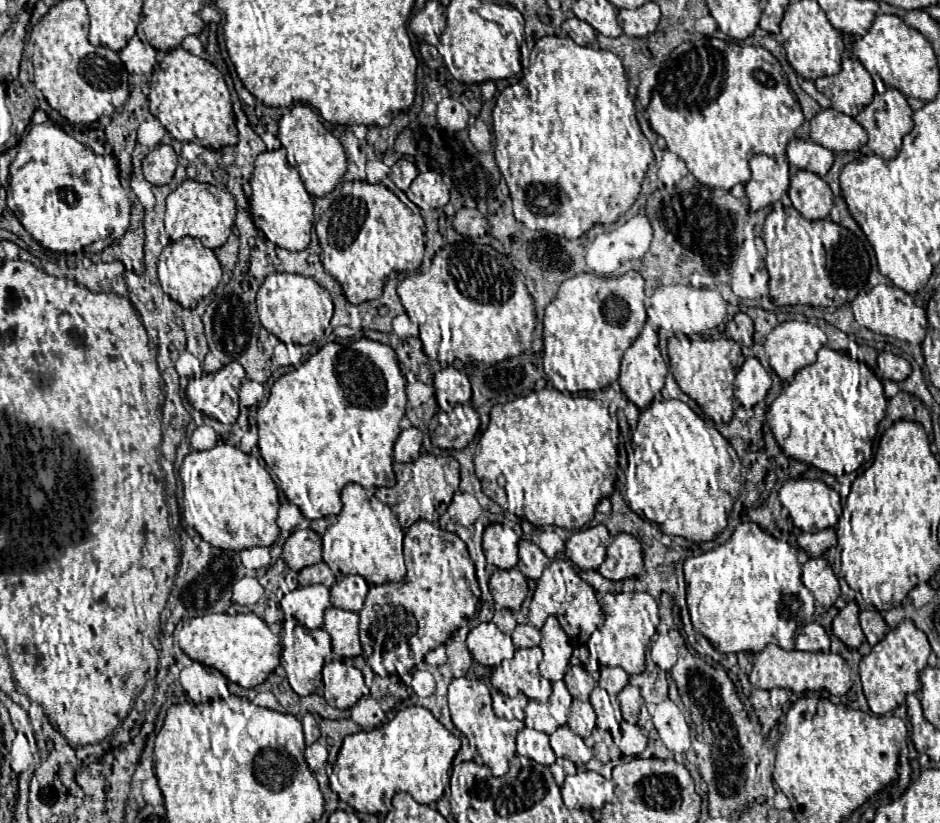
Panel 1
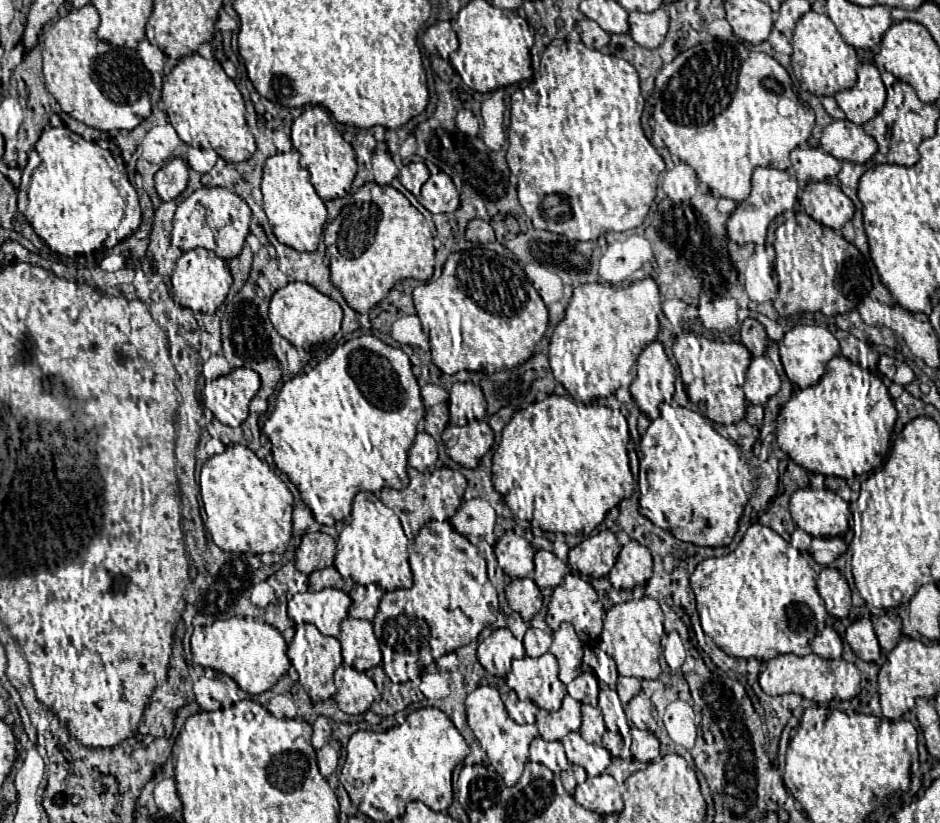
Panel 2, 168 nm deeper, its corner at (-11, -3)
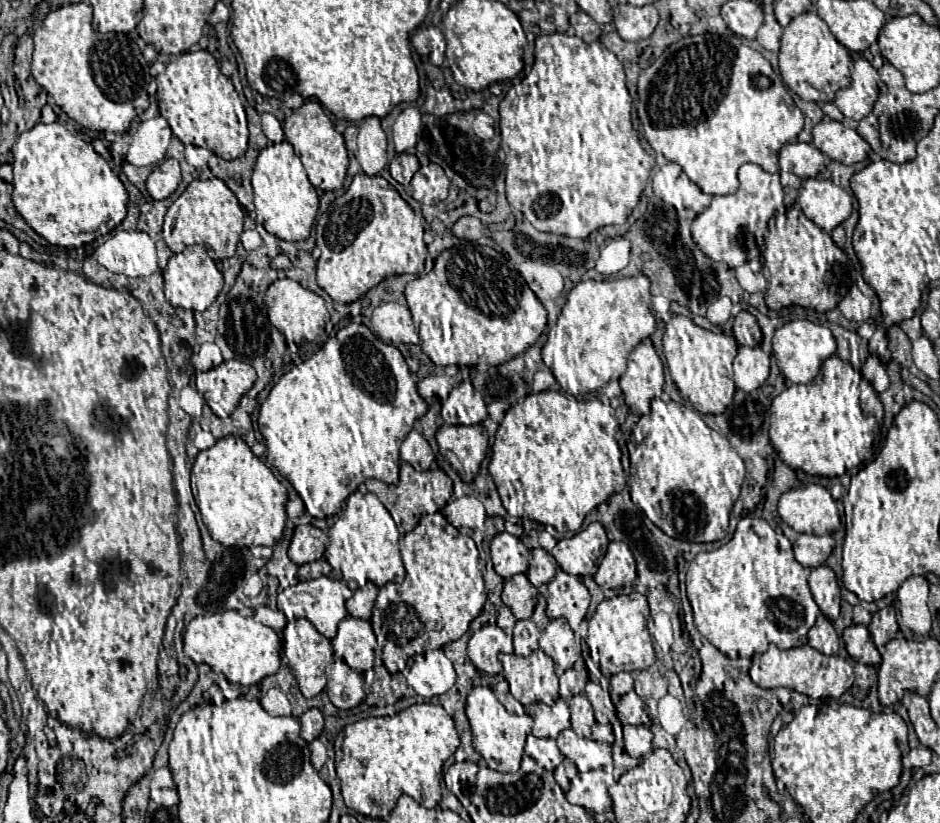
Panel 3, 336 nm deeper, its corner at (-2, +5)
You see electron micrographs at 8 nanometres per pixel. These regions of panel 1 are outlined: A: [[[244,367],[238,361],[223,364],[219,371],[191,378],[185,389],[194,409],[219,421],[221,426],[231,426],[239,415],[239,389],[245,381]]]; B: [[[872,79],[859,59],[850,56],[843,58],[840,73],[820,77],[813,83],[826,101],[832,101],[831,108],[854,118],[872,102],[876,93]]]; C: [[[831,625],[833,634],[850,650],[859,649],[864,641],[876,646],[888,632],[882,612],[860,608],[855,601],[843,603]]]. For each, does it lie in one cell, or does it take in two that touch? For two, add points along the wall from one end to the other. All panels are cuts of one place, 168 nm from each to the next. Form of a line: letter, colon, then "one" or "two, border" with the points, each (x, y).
A: one
B: one
C: two, border (862, 608), (858, 613), (858, 621), (865, 640)

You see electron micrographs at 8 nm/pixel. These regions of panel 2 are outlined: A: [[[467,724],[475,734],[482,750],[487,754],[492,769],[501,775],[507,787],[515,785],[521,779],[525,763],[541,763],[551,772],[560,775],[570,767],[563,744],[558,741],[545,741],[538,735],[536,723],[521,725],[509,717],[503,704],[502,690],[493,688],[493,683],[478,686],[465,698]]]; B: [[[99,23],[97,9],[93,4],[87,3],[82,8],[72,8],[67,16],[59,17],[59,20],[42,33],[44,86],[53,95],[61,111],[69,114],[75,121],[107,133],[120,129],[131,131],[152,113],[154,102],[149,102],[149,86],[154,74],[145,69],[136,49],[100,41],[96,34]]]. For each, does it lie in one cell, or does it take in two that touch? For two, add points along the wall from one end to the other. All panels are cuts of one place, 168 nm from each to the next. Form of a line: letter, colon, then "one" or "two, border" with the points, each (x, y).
A: two, border (538, 735), (530, 742), (528, 747), (530, 760)
B: one

